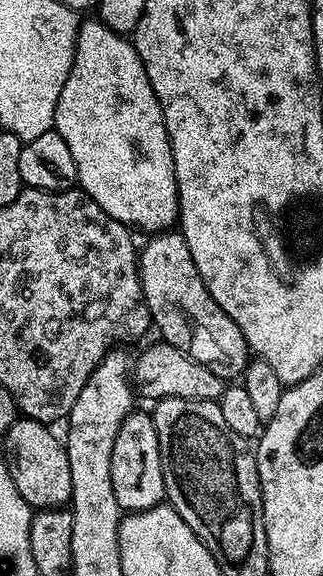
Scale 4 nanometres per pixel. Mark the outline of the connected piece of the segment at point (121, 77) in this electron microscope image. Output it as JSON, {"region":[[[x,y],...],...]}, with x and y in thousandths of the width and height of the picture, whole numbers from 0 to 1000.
{"region":[[[279,28],[269,38],[263,33],[241,47],[223,125],[211,125],[211,139],[198,139],[198,160],[186,160],[186,174],[173,181],[167,224],[198,243],[198,250],[211,250],[211,264],[223,264],[223,278],[235,278],[241,323],[254,335],[272,339],[285,347],[297,347],[297,354],[310,354],[310,361],[322,361],[322,368],[334,368],[334,375],[347,382],[381,385],[387,392],[406,394],[418,401],[464,399],[452,403],[514,403],[548,387],[551,328],[545,326],[526,238],[508,215],[495,174],[483,174],[483,160],[471,160],[471,146],[458,146],[458,125],[446,125],[446,111],[421,90],[412,71],[393,61],[347,56],[347,49],[334,49],[319,38],[303,36],[300,30]]]}

